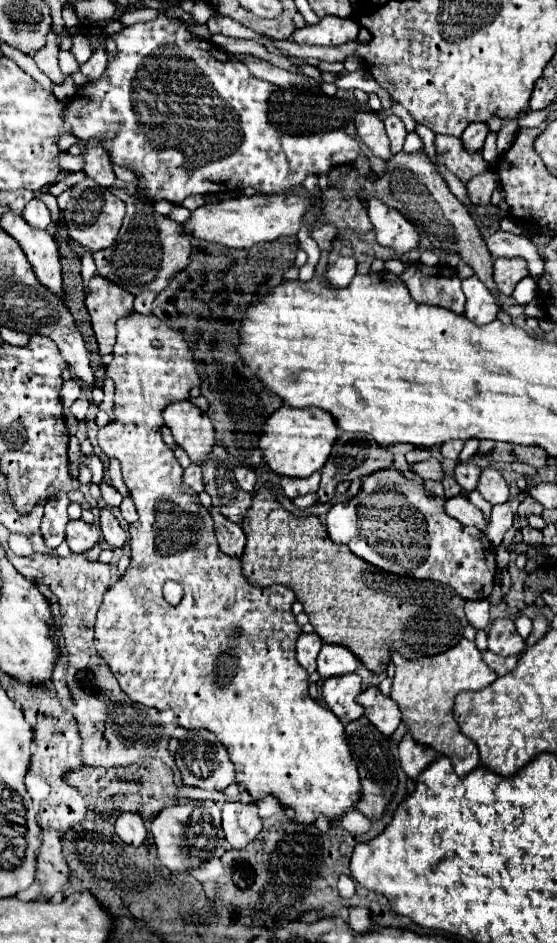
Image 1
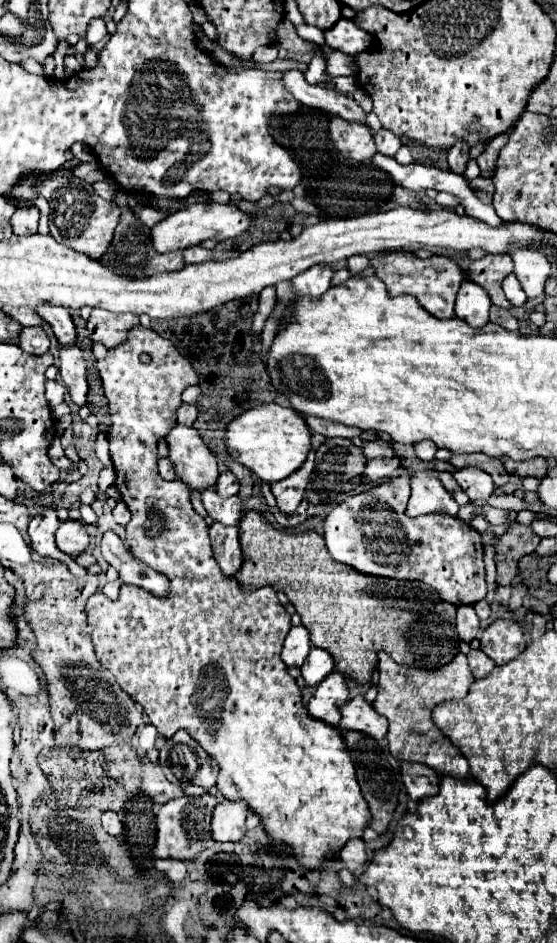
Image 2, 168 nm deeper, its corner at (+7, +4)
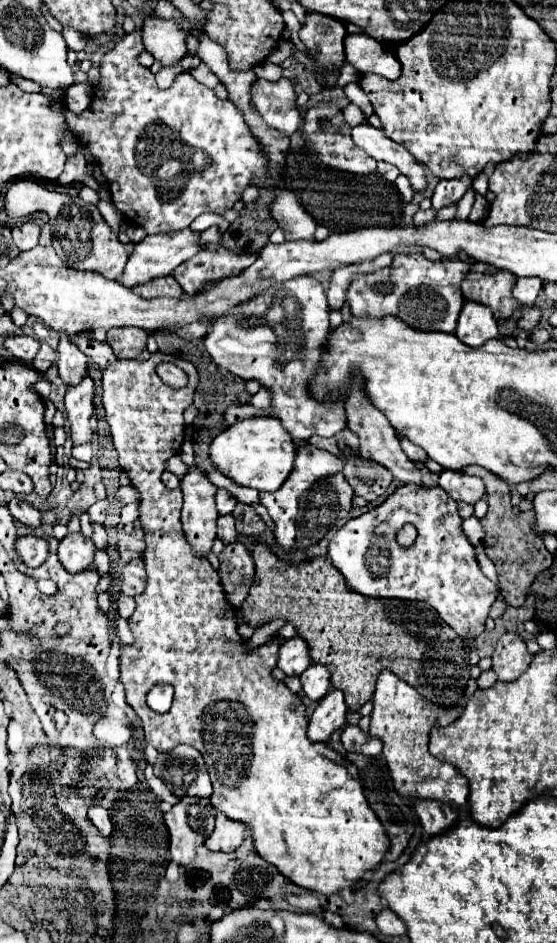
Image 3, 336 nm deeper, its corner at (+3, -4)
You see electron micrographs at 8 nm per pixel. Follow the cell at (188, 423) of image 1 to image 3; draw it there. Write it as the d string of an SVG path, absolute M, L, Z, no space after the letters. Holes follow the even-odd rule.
M188 466L188 472L180 478L180 490L184 494L182 528L198 556L206 556L216 538L216 504L214 496L218 488L208 480L204 470Z

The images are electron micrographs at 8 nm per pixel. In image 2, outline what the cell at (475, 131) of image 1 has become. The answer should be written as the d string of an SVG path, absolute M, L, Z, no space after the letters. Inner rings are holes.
M462 140L458 144L454 144L454 148L448 152L448 170L454 174L464 174L466 164L468 164L468 144L462 144Z

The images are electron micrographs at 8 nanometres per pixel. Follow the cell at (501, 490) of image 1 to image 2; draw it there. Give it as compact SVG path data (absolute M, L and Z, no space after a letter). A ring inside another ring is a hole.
M460 468L454 472L454 480L468 494L470 500L488 498L494 492L494 484L492 484L490 474L482 472L480 468Z

